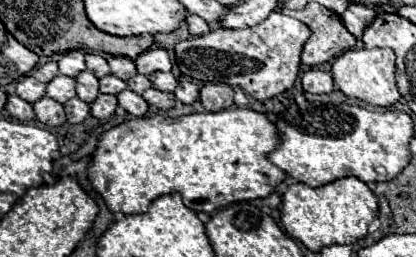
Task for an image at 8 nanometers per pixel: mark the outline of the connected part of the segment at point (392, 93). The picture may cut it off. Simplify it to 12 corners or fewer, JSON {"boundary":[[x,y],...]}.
{"boundary":[[354,48],[332,64],[350,98],[390,108],[400,100],[390,48]]}

